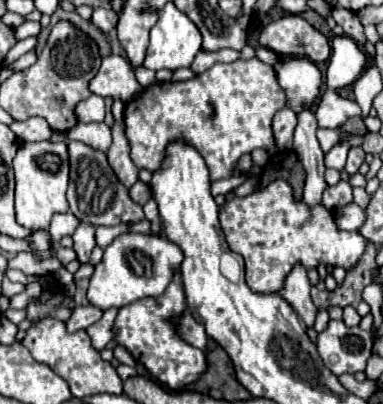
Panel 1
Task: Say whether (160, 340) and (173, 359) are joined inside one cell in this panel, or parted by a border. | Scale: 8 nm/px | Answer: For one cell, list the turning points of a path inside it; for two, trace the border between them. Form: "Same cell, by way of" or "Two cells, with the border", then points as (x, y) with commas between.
Same cell, by way of (162, 346), (172, 349)

